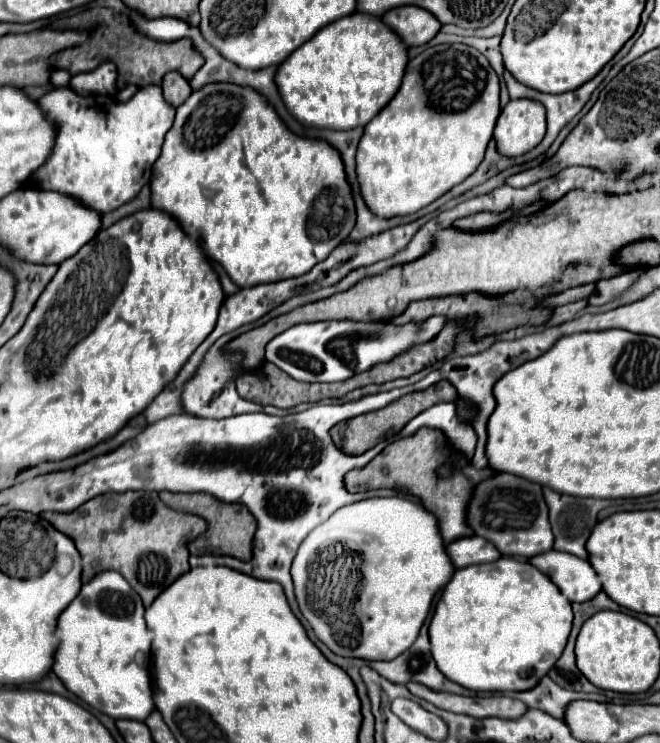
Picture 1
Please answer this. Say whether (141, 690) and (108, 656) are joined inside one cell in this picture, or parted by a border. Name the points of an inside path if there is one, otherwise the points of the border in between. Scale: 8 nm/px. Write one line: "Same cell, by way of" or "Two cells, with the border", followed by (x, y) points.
Same cell, by way of (141, 683), (120, 675), (120, 660)

